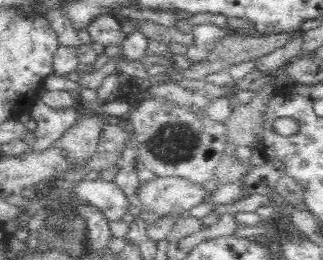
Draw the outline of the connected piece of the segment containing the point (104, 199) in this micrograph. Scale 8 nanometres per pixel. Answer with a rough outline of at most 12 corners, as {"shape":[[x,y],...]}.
{"shape":[[114,181],[75,183],[80,200],[121,221],[128,199]]}

